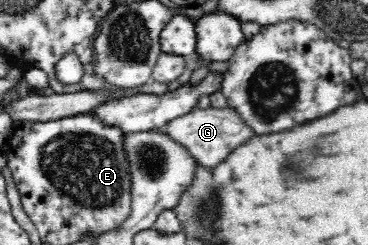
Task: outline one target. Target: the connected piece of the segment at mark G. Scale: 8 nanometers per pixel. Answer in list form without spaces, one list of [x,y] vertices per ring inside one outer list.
[[[196,106],[187,114],[167,122],[164,129],[174,140],[186,145],[194,153],[198,162],[209,169],[214,168],[213,166],[222,162],[234,148],[238,148],[254,136],[253,130],[246,126],[240,116],[229,107],[218,109],[213,107],[198,108]]]

